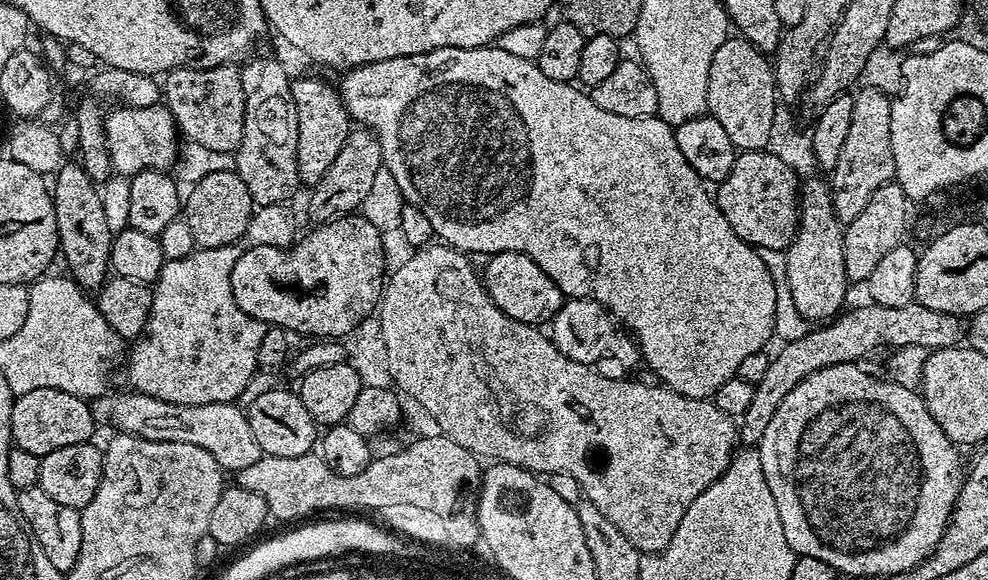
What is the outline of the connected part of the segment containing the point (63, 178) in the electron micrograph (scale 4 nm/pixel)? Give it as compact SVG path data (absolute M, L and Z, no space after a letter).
M79 162L62 163L54 173L54 180L56 185L53 183L50 191L54 202L54 218L58 222L62 260L64 256L71 279L81 288L98 290L110 275L110 250L114 235L114 227L108 221L108 212L100 197L101 189Z

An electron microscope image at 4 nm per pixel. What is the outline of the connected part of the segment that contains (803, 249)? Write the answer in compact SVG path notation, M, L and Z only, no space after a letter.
M804 180L800 193L800 225L796 227L796 237L784 252L786 260L786 282L798 314L802 314L809 322L828 322L845 307L844 299L848 296L850 281L846 274L846 258L844 257L845 225L834 214L832 189L829 181Z

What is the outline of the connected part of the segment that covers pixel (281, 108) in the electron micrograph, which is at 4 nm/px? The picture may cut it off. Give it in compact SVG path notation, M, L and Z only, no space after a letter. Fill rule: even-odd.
M268 56L251 60L240 68L246 114L242 142L234 153L234 170L242 182L246 182L253 205L282 204L291 201L296 188L301 187L298 174L298 110L294 106L292 80L287 70Z

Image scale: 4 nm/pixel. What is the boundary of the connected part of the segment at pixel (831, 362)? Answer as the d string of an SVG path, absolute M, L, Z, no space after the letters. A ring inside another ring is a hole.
M864 302L861 308L850 308L841 311L831 322L813 327L802 338L787 341L783 345L784 349L769 359L765 376L754 386L750 410L746 410L738 420L738 436L745 445L759 445L764 438L766 426L770 426L770 418L774 418L782 398L786 398L786 394L790 394L790 390L794 390L798 382L802 382L818 370L839 364L855 364L863 361L863 356L868 356L879 348L954 348L966 336L966 324L961 317L951 316L942 310L930 310L930 306L922 306L915 302L906 306L878 306Z

